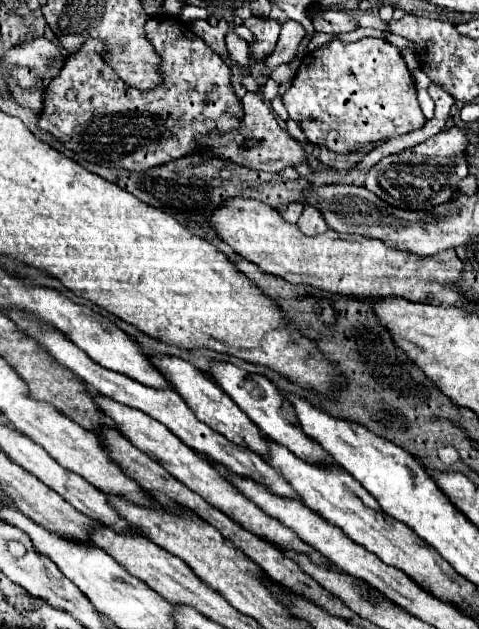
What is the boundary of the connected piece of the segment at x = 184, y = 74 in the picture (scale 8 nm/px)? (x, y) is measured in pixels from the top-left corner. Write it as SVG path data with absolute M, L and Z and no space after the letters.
M153 16L153 18L149 18L147 22L145 22L145 34L147 34L147 40L153 44L153 48L155 48L155 52L159 54L159 58L161 58L161 66L159 66L159 74L163 76L163 80L161 80L161 84L157 86L157 88L153 88L153 90L137 90L137 88L131 88L131 86L127 86L121 78L119 78L119 74L107 64L107 62L103 62L105 60L105 56L103 56L103 52L107 50L107 44L105 42L97 42L97 40L87 40L77 52L73 52L73 54L69 54L67 58L65 58L65 64L63 64L63 68L61 68L61 72L49 82L49 86L45 88L45 92L43 92L43 110L41 110L41 116L39 116L39 130L43 130L43 132L49 132L53 138L57 138L67 150L71 150L71 152L75 152L79 158L83 158L83 160L87 160L87 162L91 162L91 164L99 164L99 166L105 166L105 168L123 168L123 170L149 170L151 166L161 166L161 162L169 162L169 160L175 160L175 158L181 158L181 156L187 156L187 154L193 154L193 152L197 152L199 148L195 148L195 136L197 134L211 134L211 132L221 132L221 134L227 134L227 132L233 132L233 130L237 130L239 128L239 122L243 120L243 108L241 108L241 102L239 102L239 98L235 96L235 92L233 92L233 86L231 86L231 74L229 74L229 68L227 68L227 64L199 38L199 36L195 36L191 30L189 30L189 26L187 24L183 24L183 22L179 22L179 20L173 20L173 18L169 18L169 16Z

